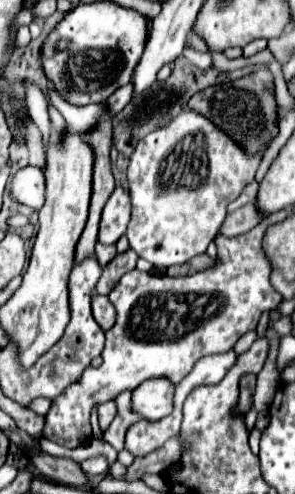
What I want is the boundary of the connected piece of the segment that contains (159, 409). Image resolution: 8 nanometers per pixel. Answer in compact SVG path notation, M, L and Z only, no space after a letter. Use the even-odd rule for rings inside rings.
M164 377L144 381L132 391L132 407L146 419L160 421L174 409L174 389L176 385Z

